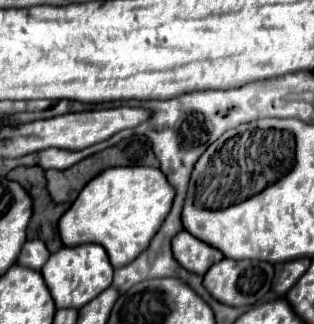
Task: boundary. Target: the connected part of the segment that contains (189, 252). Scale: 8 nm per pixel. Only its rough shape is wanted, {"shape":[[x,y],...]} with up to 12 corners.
{"shape":[[186,231],[172,255],[186,271],[204,275],[224,257]]}

